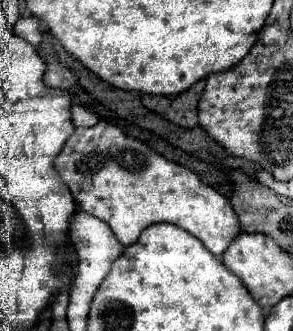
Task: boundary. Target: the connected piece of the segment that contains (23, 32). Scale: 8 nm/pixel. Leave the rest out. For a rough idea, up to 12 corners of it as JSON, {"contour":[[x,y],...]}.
{"contour":[[20,18],[16,34],[26,42],[40,44],[38,18]]}

